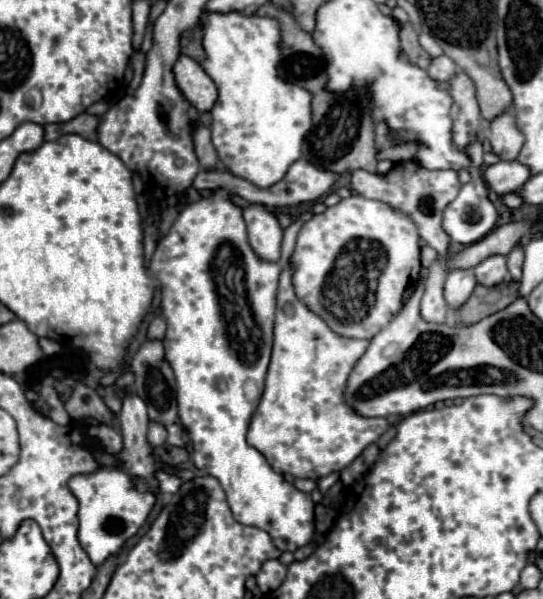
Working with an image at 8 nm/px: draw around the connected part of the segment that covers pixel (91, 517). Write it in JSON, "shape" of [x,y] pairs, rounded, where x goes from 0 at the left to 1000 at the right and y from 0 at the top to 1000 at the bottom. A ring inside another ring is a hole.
{"shape":[[[190,780],[168,793],[138,793],[127,813],[145,833],[145,907],[175,943],[219,923],[230,903],[256,886],[285,843],[282,823],[256,823],[241,793],[204,780]]]}

